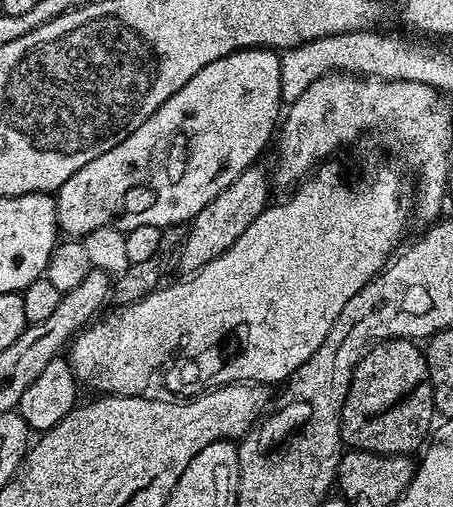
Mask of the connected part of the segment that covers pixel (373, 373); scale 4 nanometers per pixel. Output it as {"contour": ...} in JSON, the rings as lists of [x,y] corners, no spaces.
{"contour":[[[385,340],[374,344],[353,371],[341,411],[342,445],[349,450],[377,452],[381,456],[409,456],[426,443],[434,424],[433,384],[429,380],[429,364],[425,361],[424,351],[411,340]]]}

